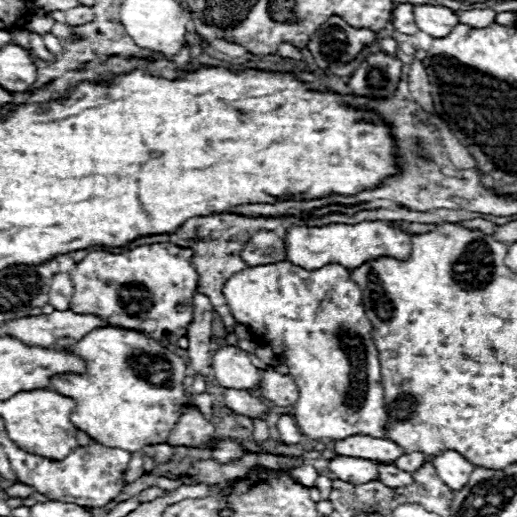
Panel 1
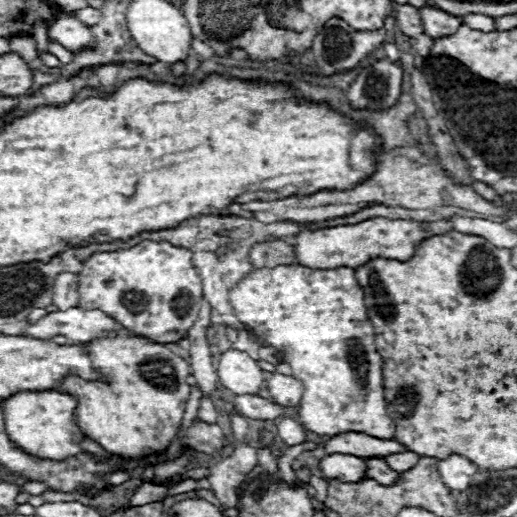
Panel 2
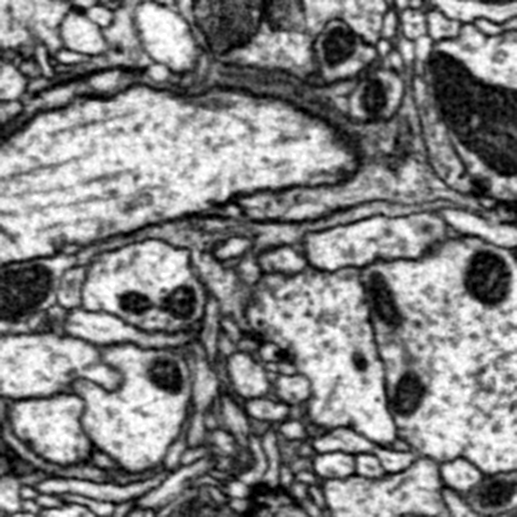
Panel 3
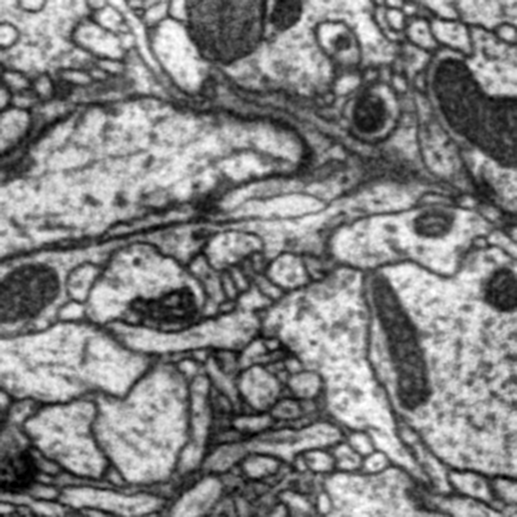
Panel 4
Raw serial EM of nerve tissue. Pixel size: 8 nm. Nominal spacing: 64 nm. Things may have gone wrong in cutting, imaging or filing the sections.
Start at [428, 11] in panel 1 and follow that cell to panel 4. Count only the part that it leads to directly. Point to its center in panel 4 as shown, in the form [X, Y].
[452, 34]

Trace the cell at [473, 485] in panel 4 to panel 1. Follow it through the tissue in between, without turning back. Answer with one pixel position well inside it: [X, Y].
[452, 467]

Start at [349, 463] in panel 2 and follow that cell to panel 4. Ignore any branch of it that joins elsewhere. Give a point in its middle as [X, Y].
[320, 462]

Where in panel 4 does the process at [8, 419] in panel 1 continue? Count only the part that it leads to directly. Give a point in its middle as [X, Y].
[64, 432]

